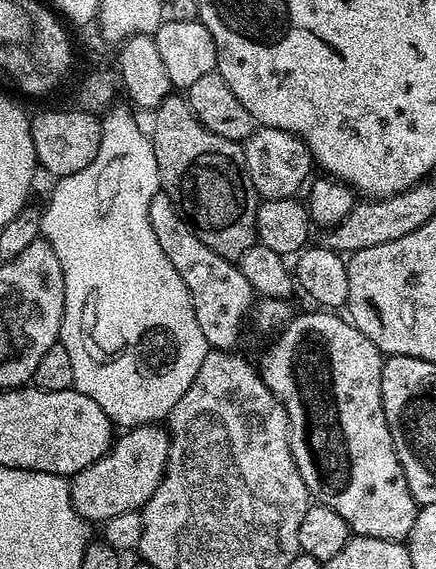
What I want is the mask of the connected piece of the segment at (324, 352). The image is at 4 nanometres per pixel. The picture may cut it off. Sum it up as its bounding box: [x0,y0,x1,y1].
[259,309,419,541]

